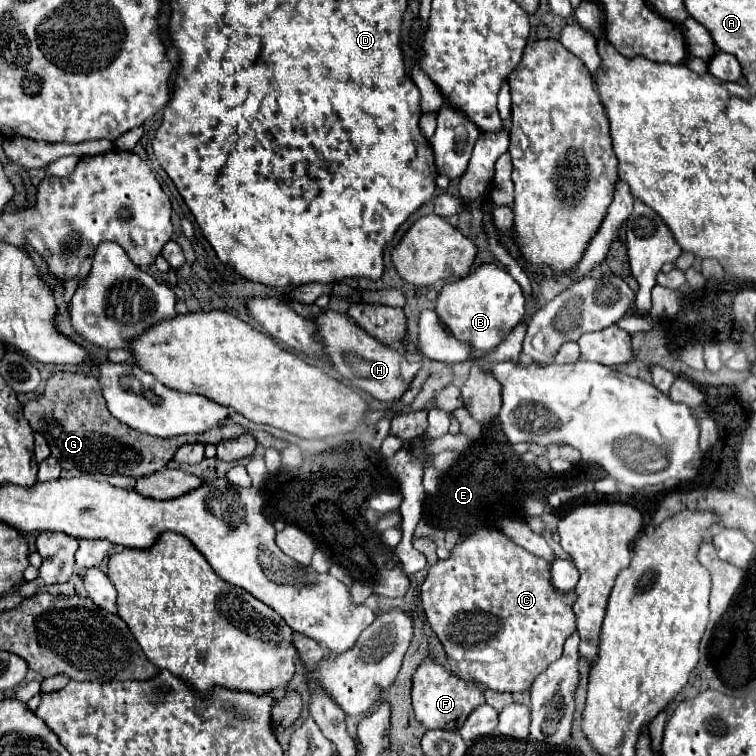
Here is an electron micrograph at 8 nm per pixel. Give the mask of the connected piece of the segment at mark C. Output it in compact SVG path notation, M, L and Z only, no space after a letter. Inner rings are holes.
M478 529L460 541L448 559L436 561L420 587L420 601L432 631L444 645L446 655L456 663L460 677L480 683L492 691L522 693L534 679L562 655L564 641L576 629L572 603L576 593L558 593L550 583L550 565L514 545L499 529Z

